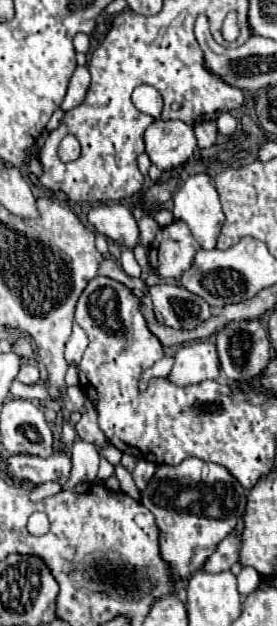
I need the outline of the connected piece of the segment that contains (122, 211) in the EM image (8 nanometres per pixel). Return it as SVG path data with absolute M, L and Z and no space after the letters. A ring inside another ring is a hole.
M124 203L98 205L88 213L88 221L96 227L96 231L116 241L118 245L124 245L128 249L134 249L138 245L140 231L130 207Z

